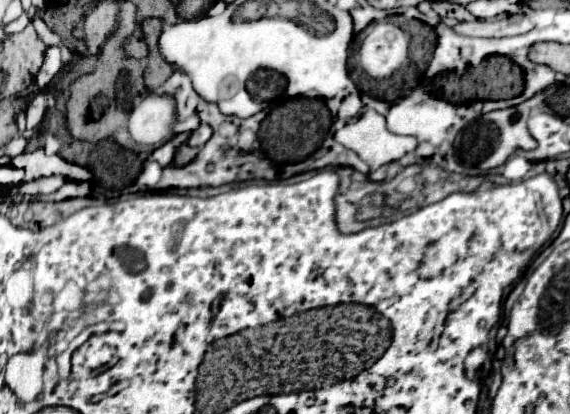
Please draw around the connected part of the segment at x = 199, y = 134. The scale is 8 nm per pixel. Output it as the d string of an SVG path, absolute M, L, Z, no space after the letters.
M201 125L201 127L189 137L189 145L201 147L201 145L205 145L205 143L211 139L211 135L213 135L213 129L211 129L209 125Z

